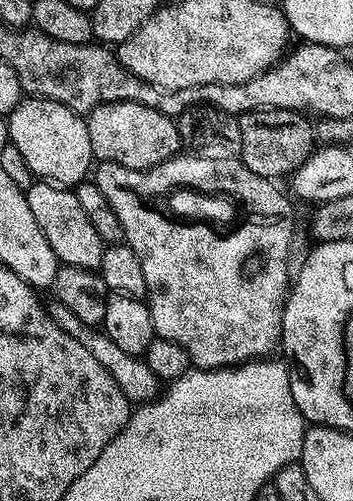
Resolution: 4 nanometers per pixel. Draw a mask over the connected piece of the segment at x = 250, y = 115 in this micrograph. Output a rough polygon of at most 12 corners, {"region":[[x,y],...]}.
{"region":[[298,110],[238,115],[238,157],[257,176],[294,175],[317,146]]}

